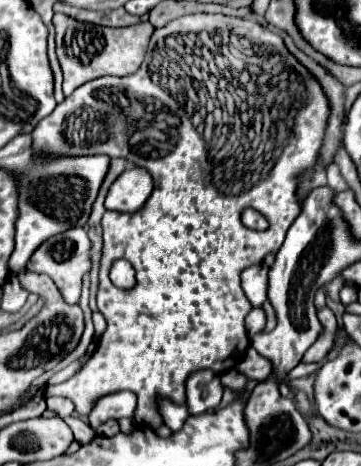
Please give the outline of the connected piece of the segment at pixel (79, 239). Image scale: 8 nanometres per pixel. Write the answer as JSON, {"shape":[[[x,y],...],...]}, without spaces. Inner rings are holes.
{"shape":[[[81,227],[67,229],[65,233],[61,233],[57,237],[49,237],[49,241],[43,241],[33,251],[33,257],[29,259],[29,265],[27,265],[27,271],[49,275],[55,281],[57,289],[61,291],[65,303],[69,303],[69,305],[79,301],[79,295],[81,295],[81,277],[89,269],[91,269],[91,261],[89,261],[89,237],[87,237],[87,233]]]}

